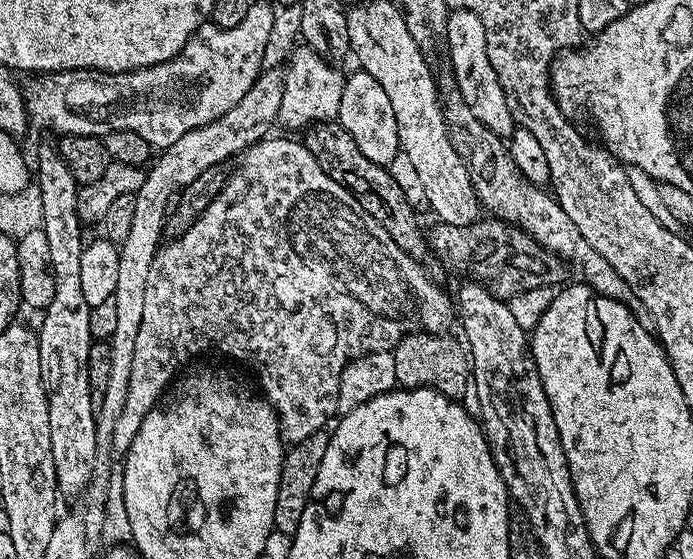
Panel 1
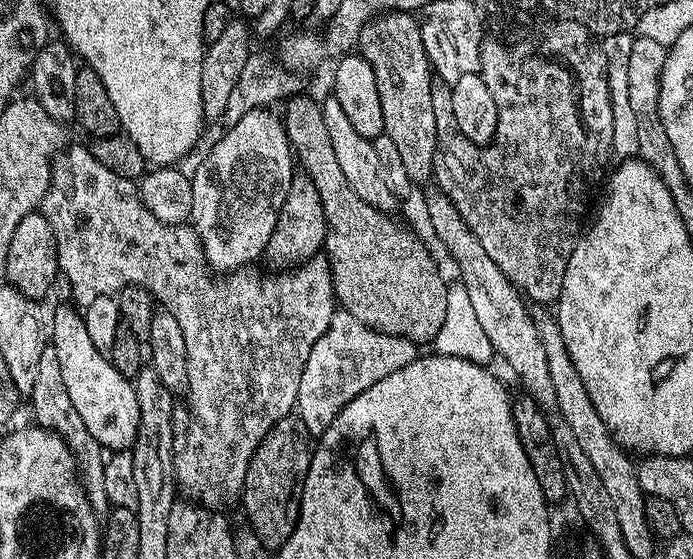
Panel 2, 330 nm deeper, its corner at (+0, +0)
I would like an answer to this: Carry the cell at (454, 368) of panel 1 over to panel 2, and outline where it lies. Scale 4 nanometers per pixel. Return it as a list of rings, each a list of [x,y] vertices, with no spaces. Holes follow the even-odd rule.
[[[296,96],[282,111],[284,129],[288,135],[288,143],[292,145],[303,171],[318,186],[318,198],[322,198],[322,210],[326,214],[326,239],[323,247],[326,259],[332,265],[332,285],[341,309],[358,318],[358,321],[375,331],[390,335],[400,335],[410,339],[417,346],[431,345],[438,330],[446,319],[447,292],[449,285],[444,284],[444,276],[436,265],[428,248],[408,228],[403,228],[395,219],[395,215],[374,210],[370,202],[362,202],[354,190],[350,190],[350,182],[346,182],[342,170],[338,166],[338,158],[334,158],[334,146],[330,146],[330,134],[326,134],[326,122],[322,122],[322,110],[317,101],[308,96]]]

